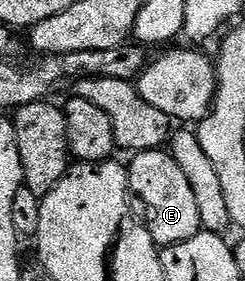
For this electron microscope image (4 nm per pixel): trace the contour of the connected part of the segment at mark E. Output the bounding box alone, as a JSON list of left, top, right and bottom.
[128,151,203,244]

